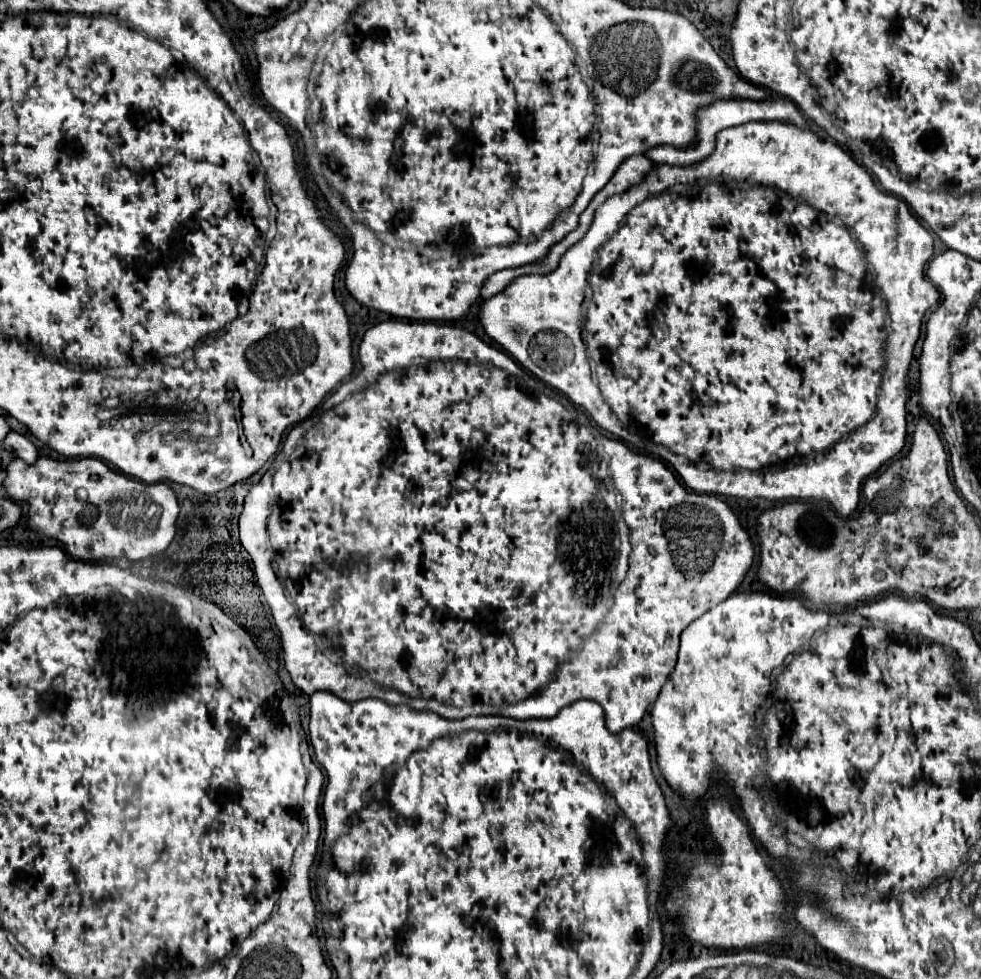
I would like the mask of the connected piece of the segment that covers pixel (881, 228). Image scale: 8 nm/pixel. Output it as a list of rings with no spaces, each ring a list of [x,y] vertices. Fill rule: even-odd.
[[[756,121],[720,131],[716,135],[714,151],[700,163],[688,167],[652,165],[650,173],[642,179],[642,183],[630,187],[620,195],[608,197],[596,209],[588,233],[562,255],[556,271],[548,275],[524,275],[514,279],[502,293],[484,299],[480,303],[478,317],[486,335],[492,341],[496,341],[510,357],[514,357],[524,369],[534,373],[540,381],[544,381],[552,389],[564,393],[574,405],[588,411],[598,427],[612,433],[620,441],[630,443],[632,447],[650,445],[650,453],[659,453],[658,457],[661,460],[676,469],[688,489],[706,495],[726,495],[740,499],[742,497],[768,499],[768,501],[818,499],[818,501],[828,501],[836,509],[836,513],[842,515],[842,519],[848,519],[858,509],[862,483],[868,477],[876,475],[882,465],[900,457],[906,445],[906,379],[910,371],[912,351],[920,337],[920,325],[926,311],[936,307],[940,301],[938,289],[924,275],[924,265],[928,263],[930,257],[932,257],[932,235],[914,217],[909,206],[894,195],[878,191],[870,173],[862,165],[858,165],[844,149],[840,149],[832,141],[820,139],[814,131],[794,127],[792,123]],[[850,231],[864,245],[866,251],[862,249],[862,245],[858,245],[858,241],[854,241],[854,237],[850,237]],[[590,289],[592,297],[586,305],[586,321],[584,321],[586,349],[584,349],[580,335],[580,315],[584,317],[584,301],[590,295]],[[586,353],[596,363],[598,385],[594,385],[590,359],[586,357]],[[610,409],[616,415],[628,415],[638,423],[642,423],[646,427],[648,437],[656,445],[642,441],[634,433],[626,433],[626,429],[620,425],[620,421],[614,417]]]

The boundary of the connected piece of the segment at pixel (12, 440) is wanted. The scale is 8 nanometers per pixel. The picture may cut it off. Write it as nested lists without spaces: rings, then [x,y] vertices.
[[[10,431],[2,443],[4,443],[4,449],[12,451],[16,457],[24,459],[26,463],[34,463],[34,461],[38,459],[36,447],[34,447],[34,445],[32,445],[24,435],[20,435],[20,433]]]

